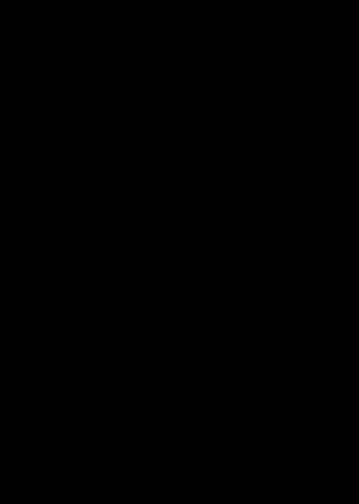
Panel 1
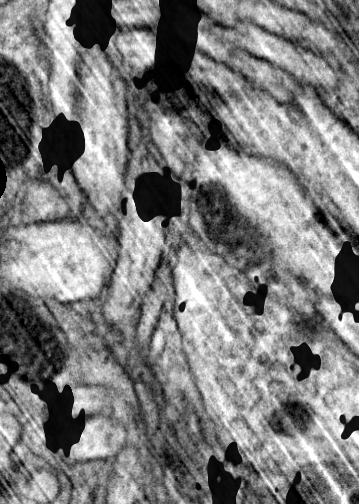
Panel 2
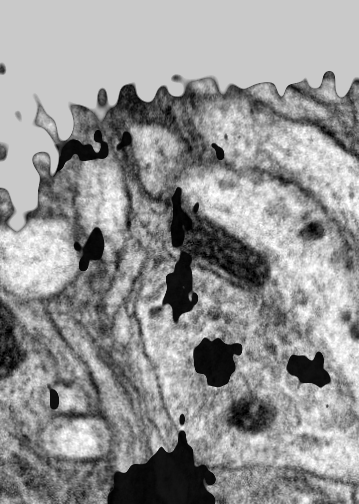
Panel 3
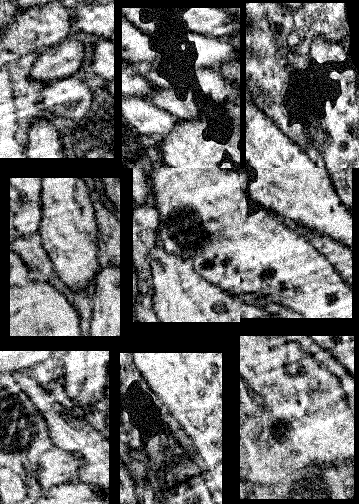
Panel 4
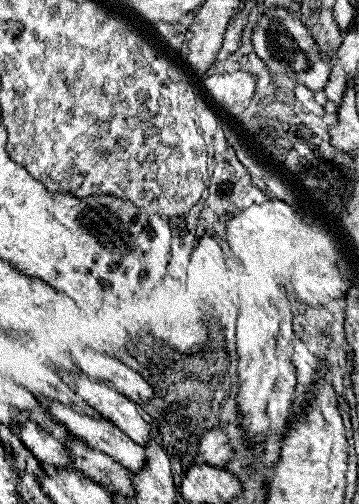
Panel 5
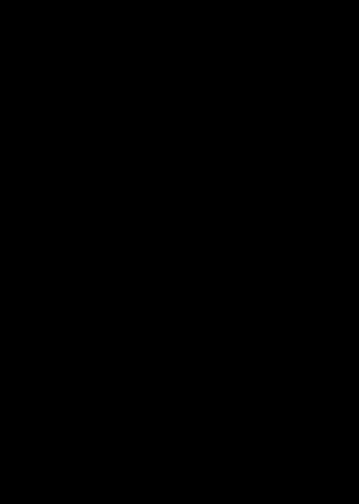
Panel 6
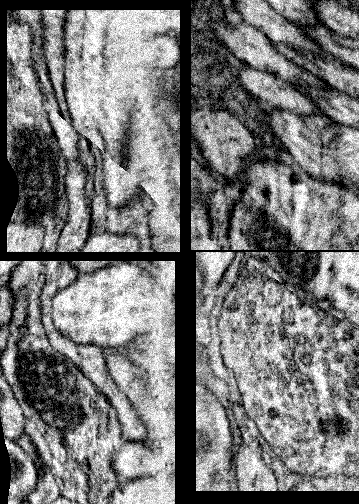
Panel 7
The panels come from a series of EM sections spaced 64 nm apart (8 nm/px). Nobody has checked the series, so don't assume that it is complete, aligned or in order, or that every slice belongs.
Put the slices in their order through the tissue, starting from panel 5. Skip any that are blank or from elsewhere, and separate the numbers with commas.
5, 7, 3, 2, 4

